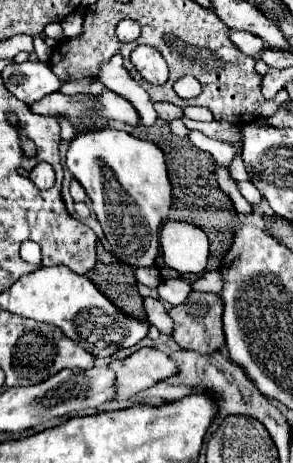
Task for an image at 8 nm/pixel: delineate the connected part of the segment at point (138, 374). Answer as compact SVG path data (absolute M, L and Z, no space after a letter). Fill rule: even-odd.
M140 348L124 360L114 360L110 368L116 372L118 400L126 400L136 392L178 374L178 366L174 366L174 360L156 348Z

